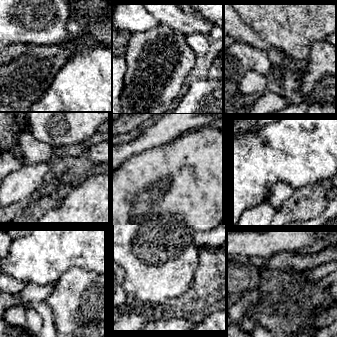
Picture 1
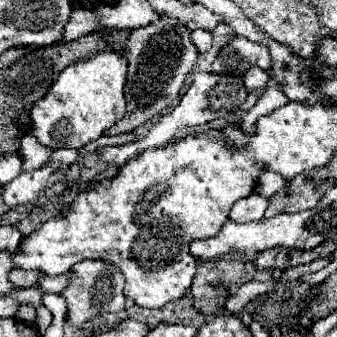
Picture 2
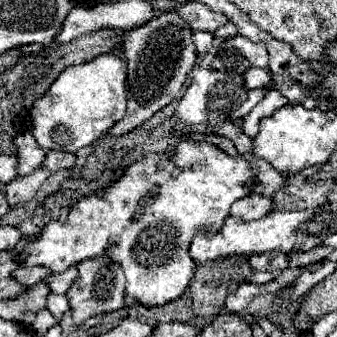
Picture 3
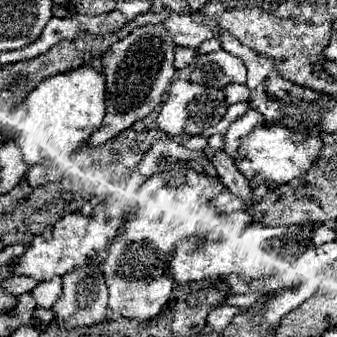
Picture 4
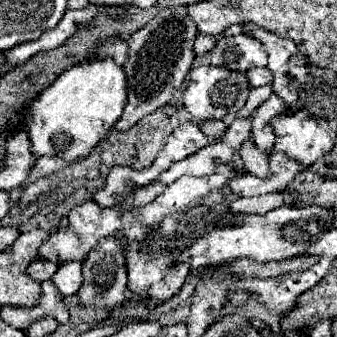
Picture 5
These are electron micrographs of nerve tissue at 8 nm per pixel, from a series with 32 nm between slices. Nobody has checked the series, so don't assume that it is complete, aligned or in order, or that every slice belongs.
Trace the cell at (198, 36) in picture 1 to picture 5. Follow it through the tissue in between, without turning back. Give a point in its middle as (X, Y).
(204, 44)

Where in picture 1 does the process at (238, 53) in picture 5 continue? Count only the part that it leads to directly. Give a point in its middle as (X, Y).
(232, 64)

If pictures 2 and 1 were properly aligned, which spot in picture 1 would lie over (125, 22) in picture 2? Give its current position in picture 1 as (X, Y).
(122, 26)

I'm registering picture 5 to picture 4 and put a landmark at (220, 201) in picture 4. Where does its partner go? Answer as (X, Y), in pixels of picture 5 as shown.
(245, 185)

